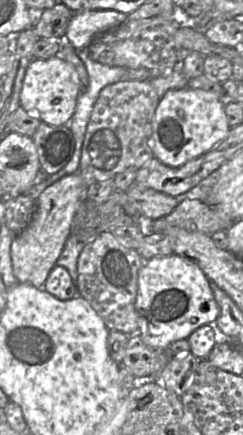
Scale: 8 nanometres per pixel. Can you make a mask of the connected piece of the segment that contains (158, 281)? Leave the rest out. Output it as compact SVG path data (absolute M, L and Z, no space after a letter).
M176 253L144 261L138 274L135 309L139 317L138 334L153 349L187 339L193 331L214 322L220 314L205 273L195 262Z

